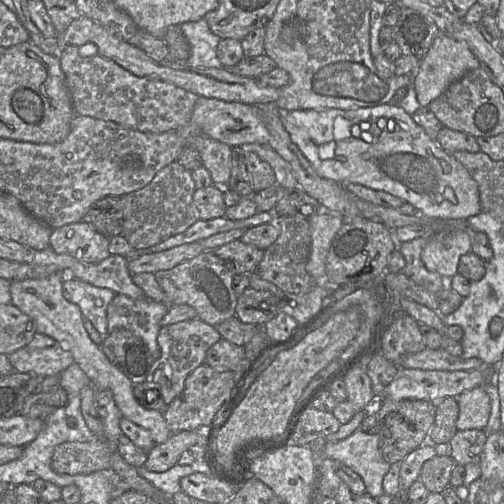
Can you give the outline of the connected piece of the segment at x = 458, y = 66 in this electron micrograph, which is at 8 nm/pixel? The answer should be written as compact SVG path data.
M439 33L435 37L428 52L421 59L413 82L417 100L421 107L427 107L452 83L479 66L477 58L465 43L452 38L448 34Z

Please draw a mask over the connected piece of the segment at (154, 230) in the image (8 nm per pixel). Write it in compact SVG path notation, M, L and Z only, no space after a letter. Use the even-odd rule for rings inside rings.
M177 161L166 165L145 187L120 196L123 212L121 235L133 249L143 249L184 232L199 220L193 204L195 190L191 171Z

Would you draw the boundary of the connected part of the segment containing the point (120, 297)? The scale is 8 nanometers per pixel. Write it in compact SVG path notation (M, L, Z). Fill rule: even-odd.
M116 294L107 307L108 334L119 328L131 331L145 342L153 361L157 360L161 356L157 336L167 310L168 305L163 302L147 297L133 299L124 294Z

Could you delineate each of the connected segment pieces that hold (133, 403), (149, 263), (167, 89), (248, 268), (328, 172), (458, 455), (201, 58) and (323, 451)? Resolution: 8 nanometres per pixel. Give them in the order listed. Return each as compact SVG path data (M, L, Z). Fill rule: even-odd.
M53 273L43 279L13 280L10 283L11 303L31 317L36 323L37 332L50 336L73 355L74 363L85 372L96 390L108 389L124 418L148 430L155 444L166 442L171 436L163 414L143 407L133 393L133 383L103 353L100 346L90 338L83 325L80 308L65 299L62 292L61 275Z
M200 242L183 244L165 251L130 259L128 261L128 270L131 275L169 270L180 263L198 256L202 252L205 252L205 250Z
M93 44L67 45L58 57L75 114L151 133L176 129L191 118L198 99L196 94L158 78L136 76L113 60L102 57Z
M240 239L222 245L214 249L213 252L227 263L232 263L236 274L254 272L264 254L263 250L243 243Z
M387 103L355 109L322 108L282 112L282 124L292 142L323 178L341 185L360 184L385 191L417 208L422 216L437 219L467 219L481 212L479 190L467 169L432 140L402 107ZM380 118L385 122L377 123ZM389 119L402 122L402 129L391 130ZM368 134L372 142L364 138Z
M484 429L458 430L449 442L450 456L457 464L479 464L487 434Z
M202 18L179 26L190 45L190 57L186 65L195 68L225 68L217 57L221 38L211 31L206 20Z
M366 411L357 412L348 423L342 424L337 432L318 438L305 447L312 451L314 460L327 457L351 468L362 478L366 493L377 499L384 494L383 478L391 464L386 462L380 453L378 435L370 435L360 429L366 413Z

